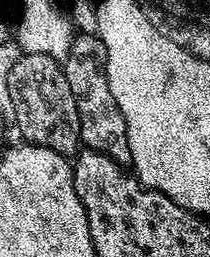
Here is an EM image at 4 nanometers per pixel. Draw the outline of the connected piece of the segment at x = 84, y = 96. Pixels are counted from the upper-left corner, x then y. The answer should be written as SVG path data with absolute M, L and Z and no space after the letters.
M96 34L90 36L75 35L70 41L70 49L64 61L68 83L72 86L73 97L79 111L79 138L91 152L99 152L112 158L123 166L132 165L132 150L128 146L128 126L106 77L106 47Z

